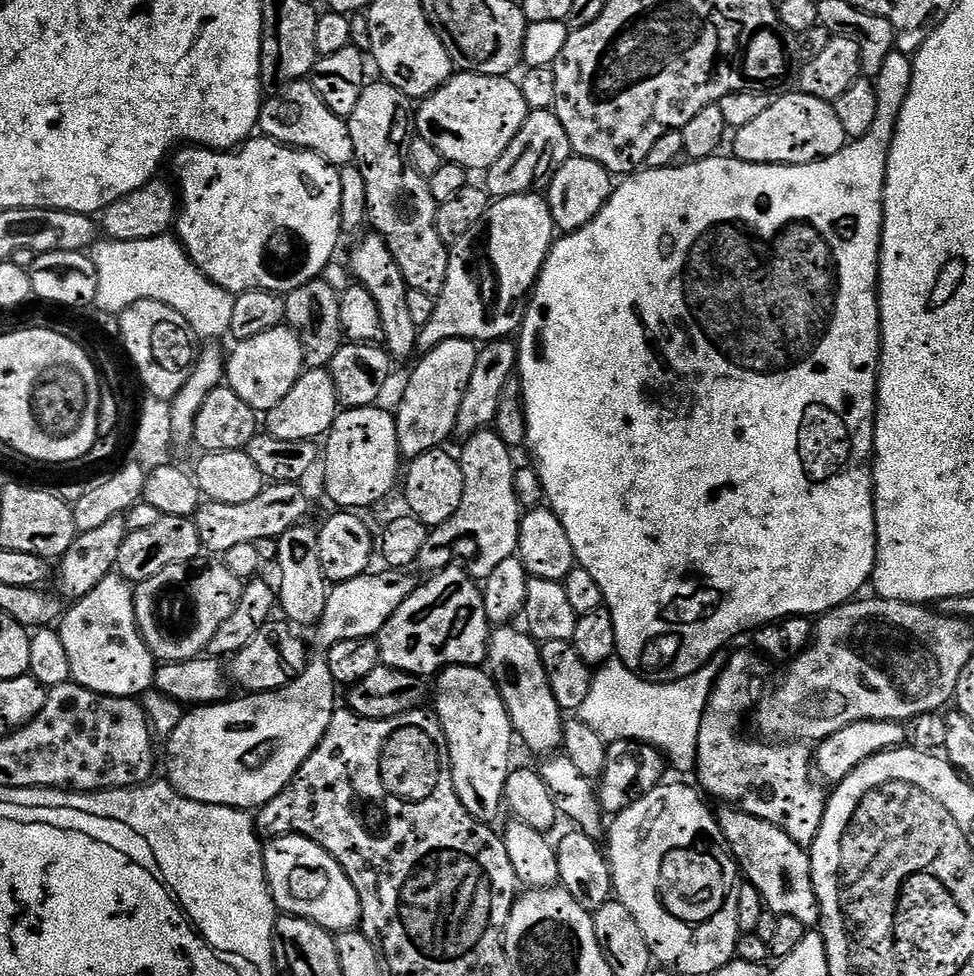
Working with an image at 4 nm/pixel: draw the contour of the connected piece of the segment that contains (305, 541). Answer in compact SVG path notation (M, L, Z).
M301 522L295 528L286 530L278 538L280 544L280 588L278 584L278 604L296 624L319 625L326 610L330 581L322 574L322 558L318 558L319 531L307 528Z

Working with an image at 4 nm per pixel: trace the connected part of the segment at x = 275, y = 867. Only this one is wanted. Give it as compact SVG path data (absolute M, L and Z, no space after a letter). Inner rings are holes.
M289 834L269 839L263 849L268 887L281 913L309 920L333 934L351 932L361 923L358 890L325 848L305 836Z

